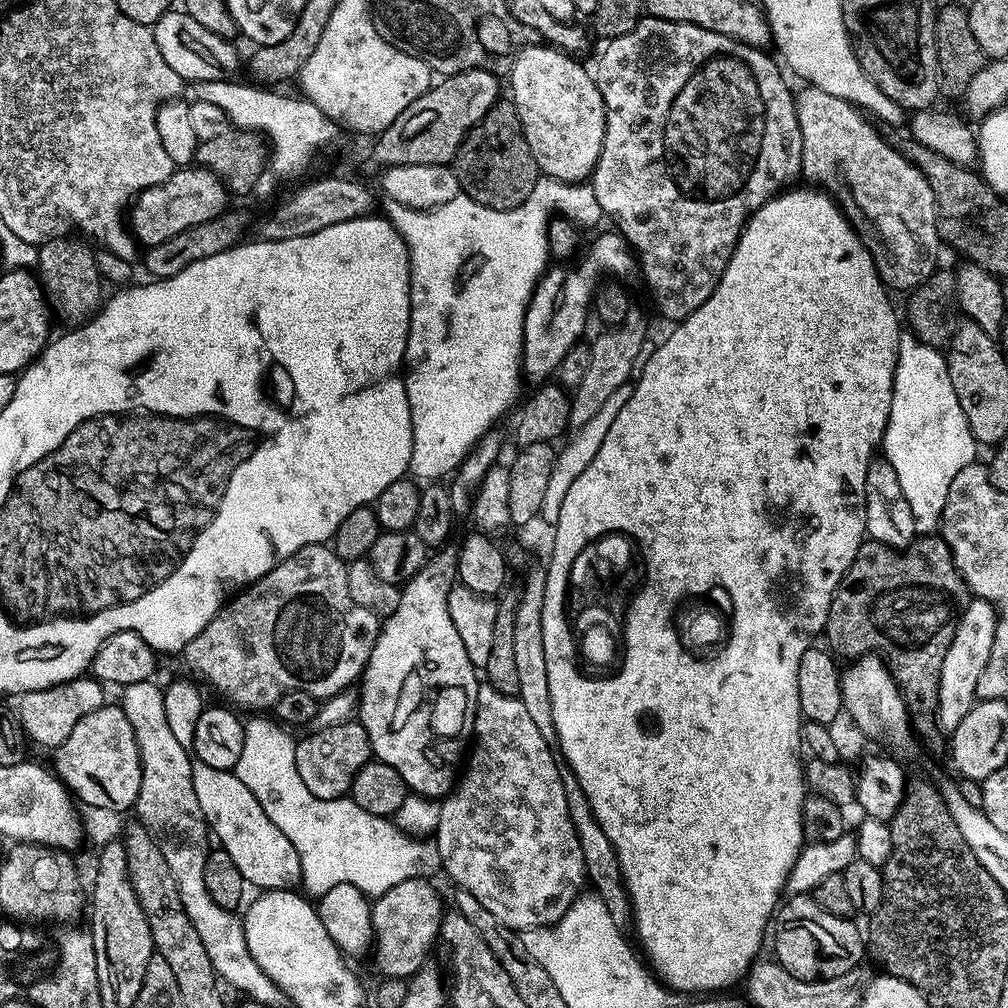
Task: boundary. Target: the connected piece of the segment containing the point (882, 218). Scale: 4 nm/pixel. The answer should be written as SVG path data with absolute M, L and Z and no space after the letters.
M812 85L795 93L798 126L802 130L800 167L809 183L824 189L843 209L864 244L871 252L881 283L889 289L909 291L935 271L938 246L938 217L930 184L913 163L894 145L888 144L876 127L859 109Z

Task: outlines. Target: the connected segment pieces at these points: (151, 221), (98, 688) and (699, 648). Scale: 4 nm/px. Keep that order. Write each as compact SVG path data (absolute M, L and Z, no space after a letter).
M184 166L173 171L172 177L158 186L142 190L130 205L130 231L145 249L190 230L190 226L202 226L214 218L225 215L224 208L230 201L230 193L217 176L208 168Z
M81 678L23 693L18 700L20 703L18 715L20 725L24 727L24 735L33 745L41 744L49 750L59 748L62 742L66 742L66 738L70 738L70 730L74 730L74 726L78 726L78 722L82 722L86 714L104 707L106 703L104 691L106 688L101 681L95 678Z
M708 584L704 592L684 592L684 596L676 596L672 625L676 647L682 647L683 653L693 657L695 663L710 666L728 652L732 636L736 636L736 600L732 600L732 592L724 584Z

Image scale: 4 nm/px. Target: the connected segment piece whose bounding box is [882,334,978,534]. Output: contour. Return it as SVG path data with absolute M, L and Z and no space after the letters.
M901 335L890 414L882 441L882 456L890 466L894 466L894 474L898 474L898 482L902 485L906 502L910 504L910 514L914 516L917 533L932 534L939 529L942 510L946 506L946 494L950 494L950 482L954 482L954 474L958 474L958 470L977 459L976 451L978 445L966 422L966 414L962 414L958 394L954 394L954 382L950 382L945 353L929 344L923 344L917 336Z

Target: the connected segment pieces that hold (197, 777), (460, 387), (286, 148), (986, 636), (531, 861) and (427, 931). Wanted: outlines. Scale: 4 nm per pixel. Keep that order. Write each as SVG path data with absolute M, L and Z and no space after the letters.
M193 759L191 768L191 778L194 780L194 792L198 797L198 804L202 807L204 820L208 822L211 833L219 840L217 842L221 849L224 849L234 860L234 864L244 878L247 885L256 886L258 890L268 891L270 889L295 889L302 880L301 858L294 844L290 842L286 834L274 822L270 821L269 816L263 810L258 798L251 793L241 779L237 778L235 771L228 769L217 770L212 766L198 759Z
M551 178L537 179L534 190L516 208L510 210L494 210L474 202L469 196L463 194L450 198L442 206L432 208L428 212L419 212L413 208L402 206L398 202L390 199L383 201L384 209L382 215L398 230L398 234L404 240L404 245L408 248L408 265L410 266L410 330L408 331L408 341L404 351L404 364L406 365L406 375L404 376L404 389L408 395L408 401L414 406L420 404L432 404L432 472L433 477L452 476L456 467L464 461L468 451L487 434L493 431L496 419L511 406L516 400L516 395L520 392L520 380L522 381L522 369L520 366L520 355L522 354L522 342L524 341L524 315L528 309L528 303L532 297L532 291L536 289L536 284L540 277L544 275L550 264L548 255L548 239L546 230L548 222L553 214L559 214L565 220L572 221L577 226L583 224L596 224L602 220L602 213L598 206L598 198L594 198L594 190L591 183L581 182L578 184L567 184L561 180Z
M195 80L188 88L192 100L213 103L227 114L229 123L241 131L255 131L264 135L270 146L268 162L280 176L296 176L314 160L316 154L327 146L340 132L339 127L318 106L302 96L294 98L278 90L258 84L240 84L236 81L206 82Z
M972 598L964 605L955 625L946 658L942 658L942 674L938 682L936 726L944 734L953 732L958 722L962 722L973 704L977 703L978 678L982 670L986 670L986 662L990 662L990 646L994 644L996 612L985 600Z
M487 682L481 683L476 695L472 735L474 743L466 767L440 804L441 817L434 843L443 871L448 871L457 889L474 894L474 898L506 927L546 928L566 914L586 884L582 847L567 809L570 797L560 777L557 753L546 746L546 738L542 738L538 726L534 726L519 696L498 694Z
M415 876L398 886L390 886L386 894L371 901L374 955L381 977L408 980L429 963L428 951L437 943L446 907L436 893L433 881Z

